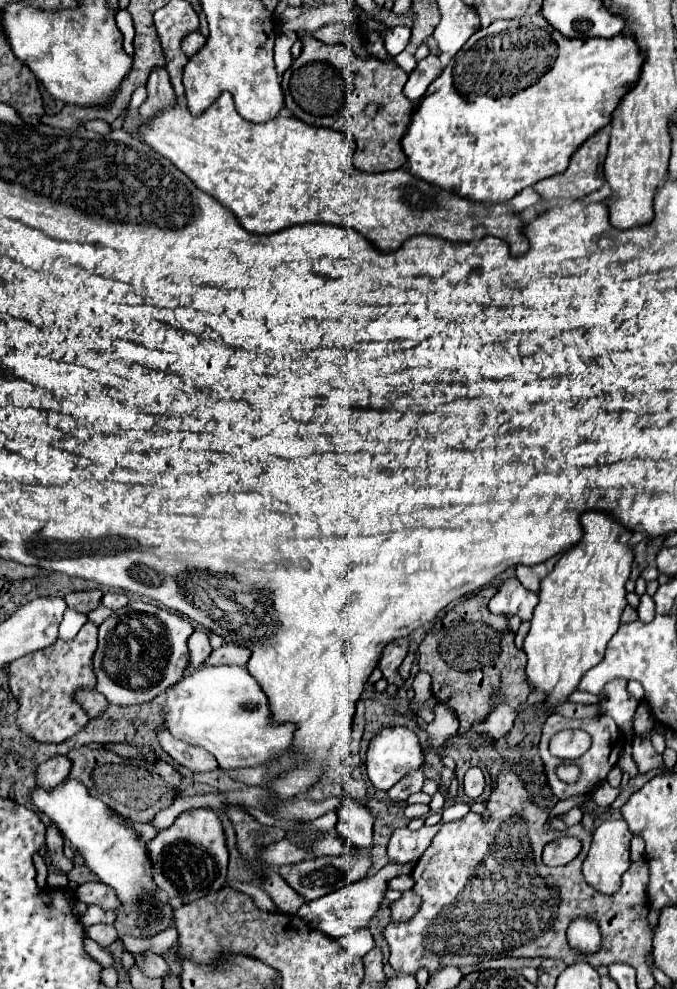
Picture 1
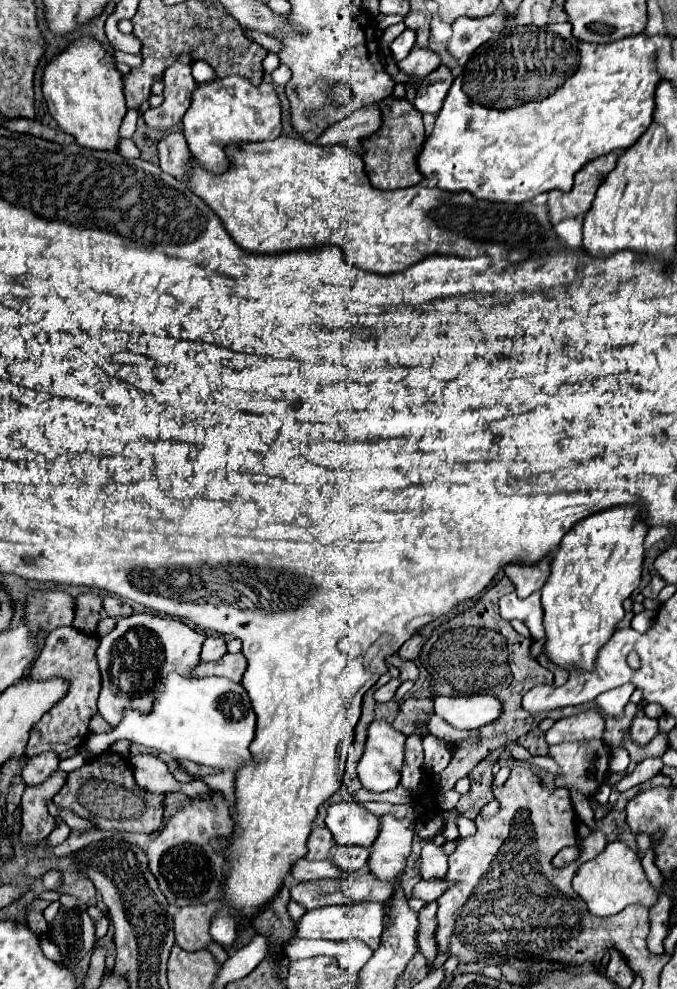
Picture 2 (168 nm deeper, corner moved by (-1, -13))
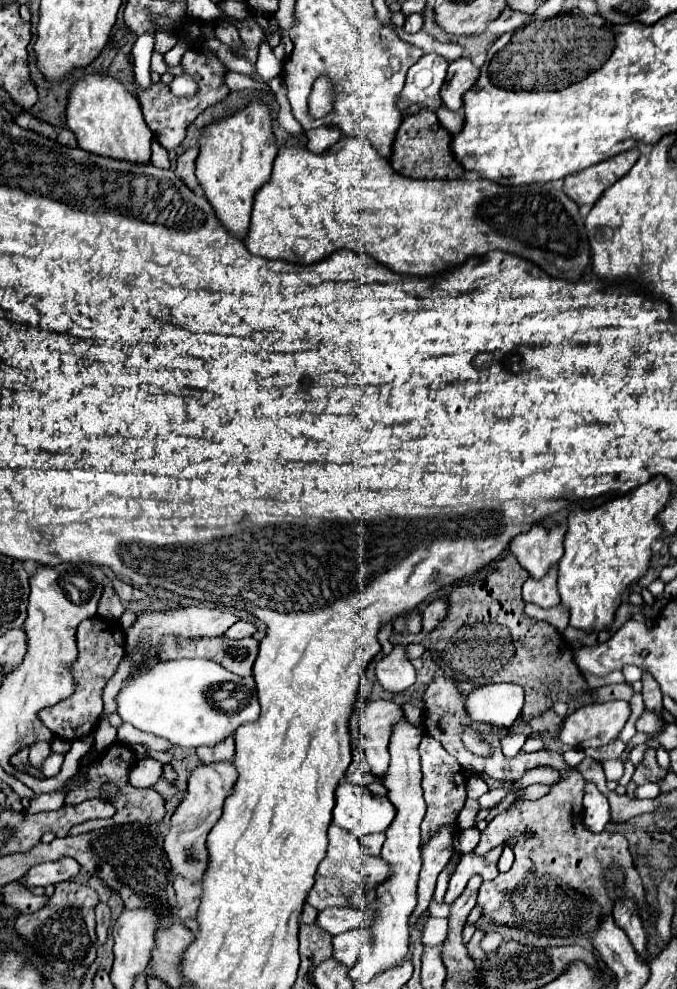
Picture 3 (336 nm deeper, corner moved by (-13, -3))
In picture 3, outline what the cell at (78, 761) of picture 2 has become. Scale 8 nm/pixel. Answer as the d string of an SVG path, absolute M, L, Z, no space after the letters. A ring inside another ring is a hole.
M51 753L44 761L41 774L45 778L50 778L57 775L61 769L64 760L64 755L58 753Z

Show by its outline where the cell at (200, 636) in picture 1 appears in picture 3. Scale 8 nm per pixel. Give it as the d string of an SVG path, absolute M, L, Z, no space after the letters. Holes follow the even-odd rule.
M237 621L231 629L227 629L225 637L229 639L243 639L243 637L251 637L257 631L257 627L249 621Z

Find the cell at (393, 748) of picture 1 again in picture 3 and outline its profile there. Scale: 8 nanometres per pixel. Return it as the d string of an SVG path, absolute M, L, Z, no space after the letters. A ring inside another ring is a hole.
M371 701L363 709L361 735L363 735L363 753L371 771L377 777L383 777L389 765L389 735L397 719L403 717L403 711L393 701Z

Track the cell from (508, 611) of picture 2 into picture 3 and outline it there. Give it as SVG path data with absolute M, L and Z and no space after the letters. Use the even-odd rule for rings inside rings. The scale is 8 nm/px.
M551 567L543 579L529 577L523 583L525 603L537 603L539 607L555 607L561 603L557 591L557 567Z

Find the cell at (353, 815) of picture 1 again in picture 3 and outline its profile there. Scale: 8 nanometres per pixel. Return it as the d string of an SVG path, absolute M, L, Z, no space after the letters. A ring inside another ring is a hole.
M343 781L335 791L333 823L357 839L387 831L395 819L395 807L387 797L373 795L367 787Z

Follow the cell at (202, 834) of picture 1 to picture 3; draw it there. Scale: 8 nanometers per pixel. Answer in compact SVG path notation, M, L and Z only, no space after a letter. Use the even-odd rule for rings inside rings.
M231 761L219 763L203 763L189 777L189 791L177 811L171 817L171 829L165 835L165 853L173 865L173 871L181 877L187 877L193 883L199 883L209 861L209 853L205 847L207 833L219 821L223 813L223 801L231 795L233 785L237 781L237 769Z

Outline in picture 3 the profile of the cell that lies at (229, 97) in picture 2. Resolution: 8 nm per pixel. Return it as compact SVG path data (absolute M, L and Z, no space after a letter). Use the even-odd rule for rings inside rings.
M251 103L243 111L203 131L195 175L219 223L239 239L247 237L255 193L271 179L271 167L277 157L277 147L271 139L275 137L271 131L269 107L261 103Z

